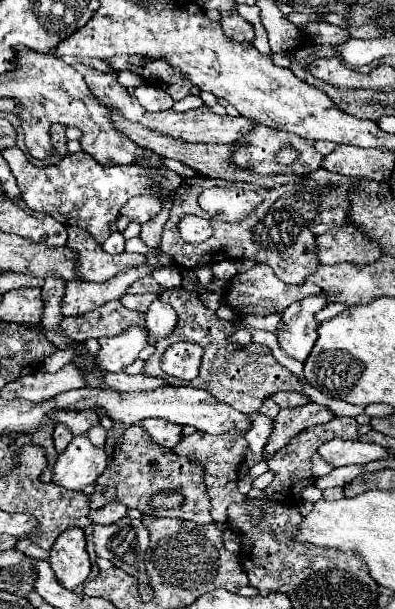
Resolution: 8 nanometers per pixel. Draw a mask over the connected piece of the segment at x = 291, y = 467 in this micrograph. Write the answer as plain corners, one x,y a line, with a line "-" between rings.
334,417
332,421
324,423
324,425
316,425
316,427
308,427
302,433
298,433
296,437
292,437
292,441
288,445
284,445
284,449
276,451
270,459
268,459
268,467
274,471
274,481
266,487
264,497
284,503
284,505
296,505
302,501
300,497
300,489
314,483
314,477
310,473
312,467
312,453
326,441
340,437
340,439
358,439
358,423
354,417

